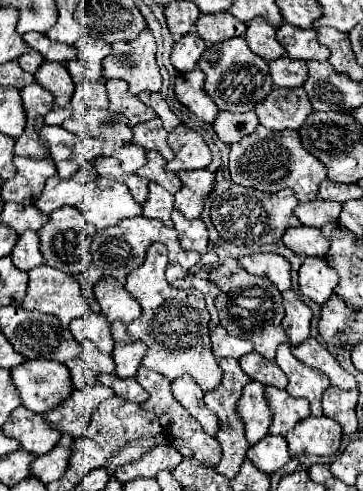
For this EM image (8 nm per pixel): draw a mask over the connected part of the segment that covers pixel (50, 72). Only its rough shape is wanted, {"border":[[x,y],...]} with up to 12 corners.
{"border":[[45,60],[35,80],[55,96],[45,124],[63,124],[75,84],[61,62]]}

